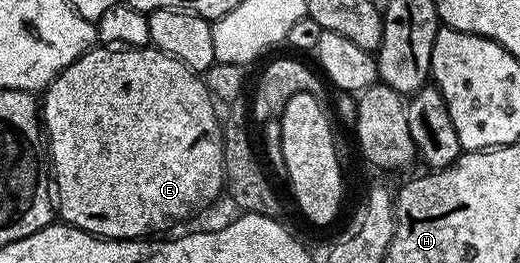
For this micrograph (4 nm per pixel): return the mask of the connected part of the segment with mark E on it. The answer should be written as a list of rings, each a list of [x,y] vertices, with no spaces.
[[[96,46],[86,52],[73,66],[69,66],[45,89],[41,96],[41,124],[45,129],[45,140],[49,145],[49,168],[53,173],[53,196],[57,201],[57,216],[62,223],[85,230],[104,240],[137,240],[151,238],[164,228],[189,219],[196,212],[224,191],[223,178],[223,133],[221,120],[215,117],[216,101],[204,81],[179,60],[167,56],[154,46],[146,48],[124,48]]]

